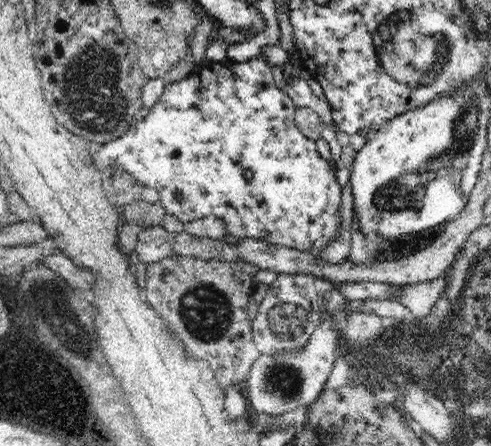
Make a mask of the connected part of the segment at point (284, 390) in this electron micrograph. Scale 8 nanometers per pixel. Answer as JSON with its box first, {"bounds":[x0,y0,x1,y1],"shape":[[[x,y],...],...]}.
{"bounds":[247,321,339,415],"shape":[[[324,321],[322,326],[313,332],[304,352],[288,356],[261,354],[248,374],[247,387],[249,387],[253,407],[261,413],[281,415],[281,413],[293,411],[299,405],[313,403],[320,395],[322,384],[331,372],[337,347],[339,347],[337,334],[335,334],[333,326]]]}

